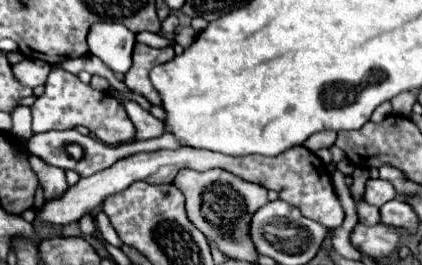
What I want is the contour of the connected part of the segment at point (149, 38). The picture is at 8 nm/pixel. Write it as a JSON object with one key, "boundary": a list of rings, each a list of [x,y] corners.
{"boundary":[[[143,31],[137,34],[136,41],[147,44],[153,48],[164,48],[171,43],[170,39],[148,31]]]}

